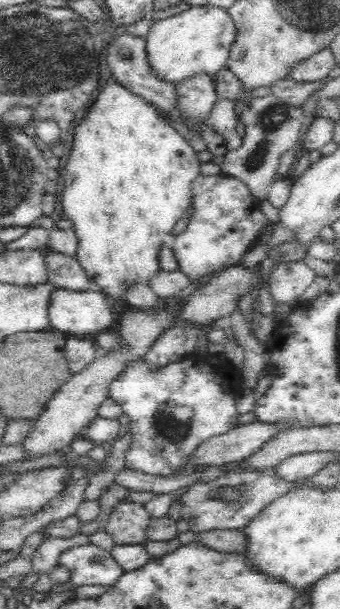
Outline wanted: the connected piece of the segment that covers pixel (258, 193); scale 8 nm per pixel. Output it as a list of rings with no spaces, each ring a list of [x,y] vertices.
[[[271,92],[267,94],[267,96],[261,96],[261,98],[251,100],[241,112],[241,120],[245,128],[244,134],[241,135],[241,146],[235,148],[235,150],[221,152],[223,156],[221,164],[222,172],[245,183],[251,197],[259,202],[263,201],[267,196],[269,186],[271,186],[273,182],[272,177],[277,174],[281,156],[289,150],[297,148],[297,144],[299,144],[303,118],[303,110],[301,107],[286,104]]]

